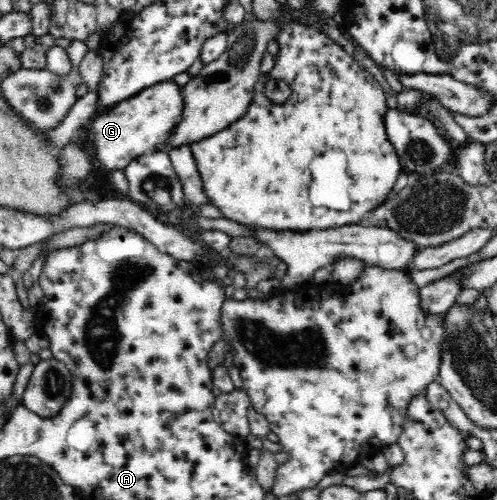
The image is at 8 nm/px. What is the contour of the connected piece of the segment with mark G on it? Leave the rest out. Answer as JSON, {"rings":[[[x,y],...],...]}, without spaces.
{"rings":[[[175,80],[159,82],[137,95],[97,112],[80,130],[91,158],[109,170],[124,170],[137,157],[159,150],[182,118],[182,88]]]}

